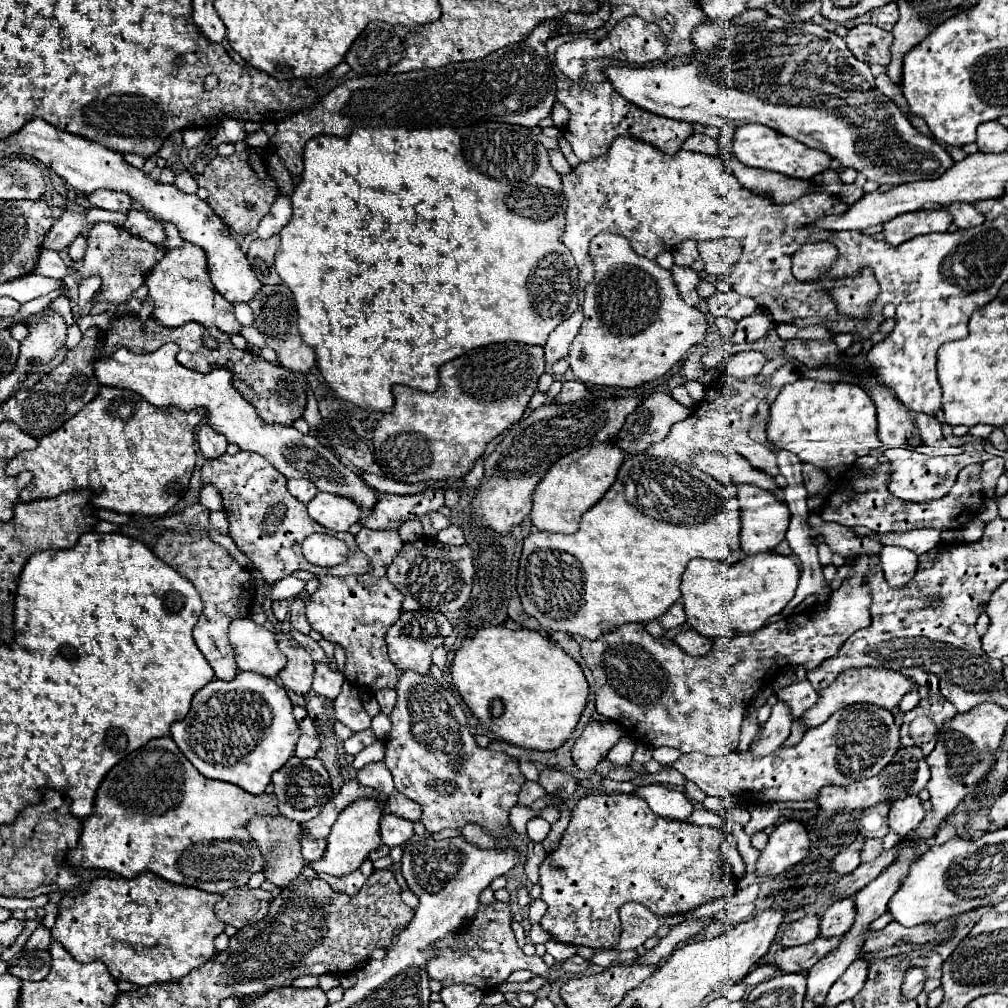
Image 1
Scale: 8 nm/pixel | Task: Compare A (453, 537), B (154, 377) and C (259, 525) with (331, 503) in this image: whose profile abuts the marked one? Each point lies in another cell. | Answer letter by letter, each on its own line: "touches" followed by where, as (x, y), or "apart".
A: apart
B: touches (344, 495)
C: touches (316, 521)

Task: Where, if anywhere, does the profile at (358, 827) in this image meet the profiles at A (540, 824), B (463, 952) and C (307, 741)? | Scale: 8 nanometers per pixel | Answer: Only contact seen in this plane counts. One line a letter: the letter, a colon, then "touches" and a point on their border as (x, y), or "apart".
A: apart
B: apart
C: apart

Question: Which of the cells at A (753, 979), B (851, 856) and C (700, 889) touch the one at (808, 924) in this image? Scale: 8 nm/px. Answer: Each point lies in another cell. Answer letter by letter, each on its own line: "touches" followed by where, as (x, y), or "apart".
A: apart
B: apart
C: apart

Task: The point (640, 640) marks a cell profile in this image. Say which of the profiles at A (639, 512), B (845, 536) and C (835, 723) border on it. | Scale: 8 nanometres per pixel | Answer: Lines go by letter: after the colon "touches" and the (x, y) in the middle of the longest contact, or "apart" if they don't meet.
A: touches (613, 630)
B: touches (865, 553)
C: touches (709, 754)

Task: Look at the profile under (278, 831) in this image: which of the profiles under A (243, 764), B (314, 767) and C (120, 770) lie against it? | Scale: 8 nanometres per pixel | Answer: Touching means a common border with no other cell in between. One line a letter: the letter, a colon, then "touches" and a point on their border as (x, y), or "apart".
A: apart
B: touches (290, 818)
C: touches (248, 829)

